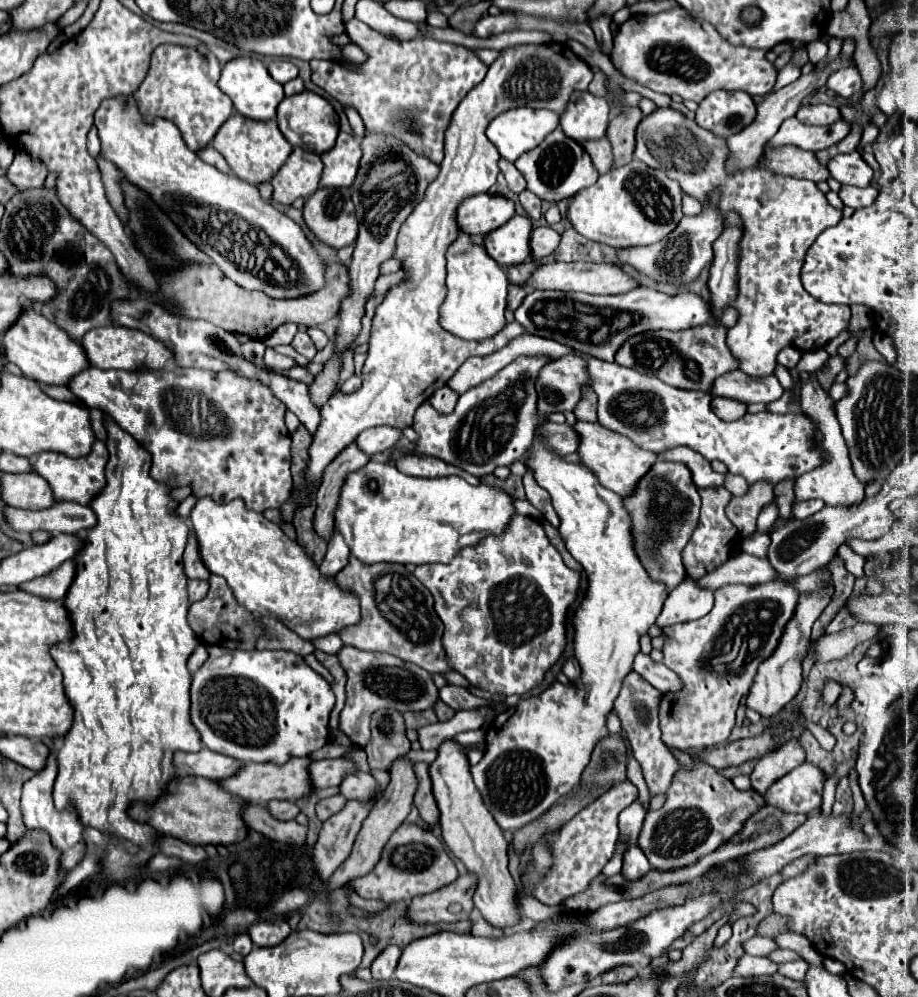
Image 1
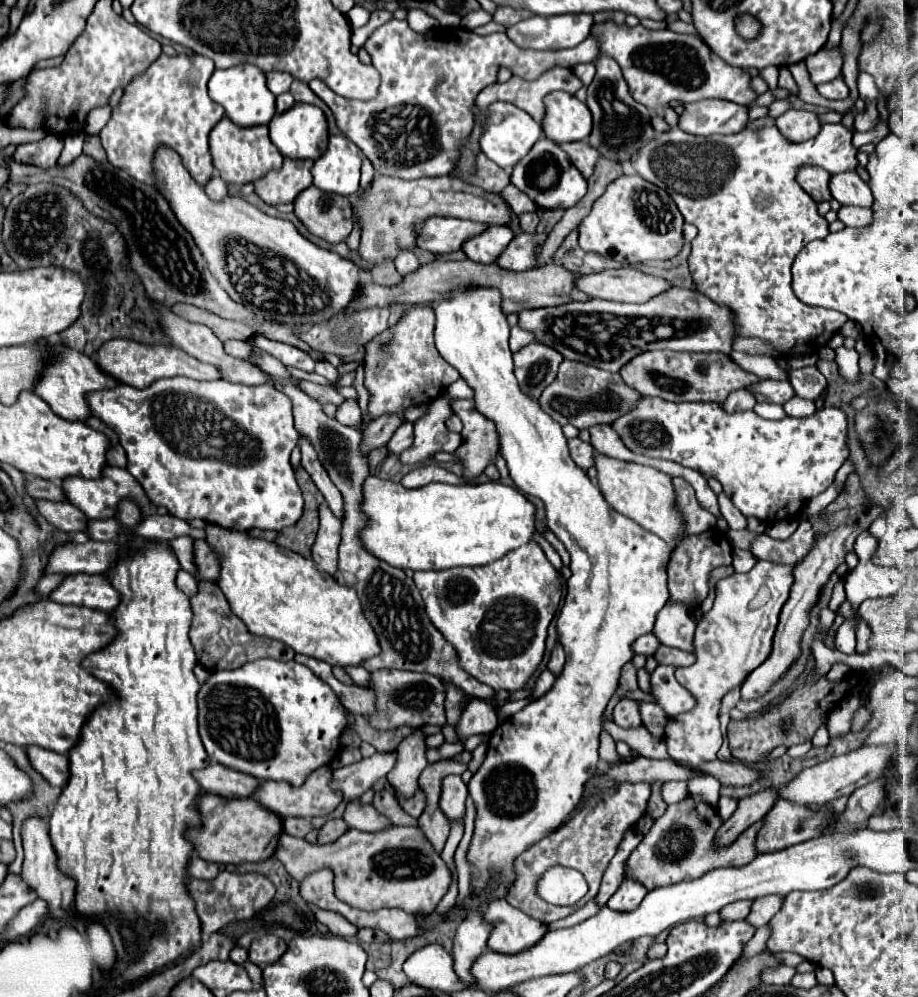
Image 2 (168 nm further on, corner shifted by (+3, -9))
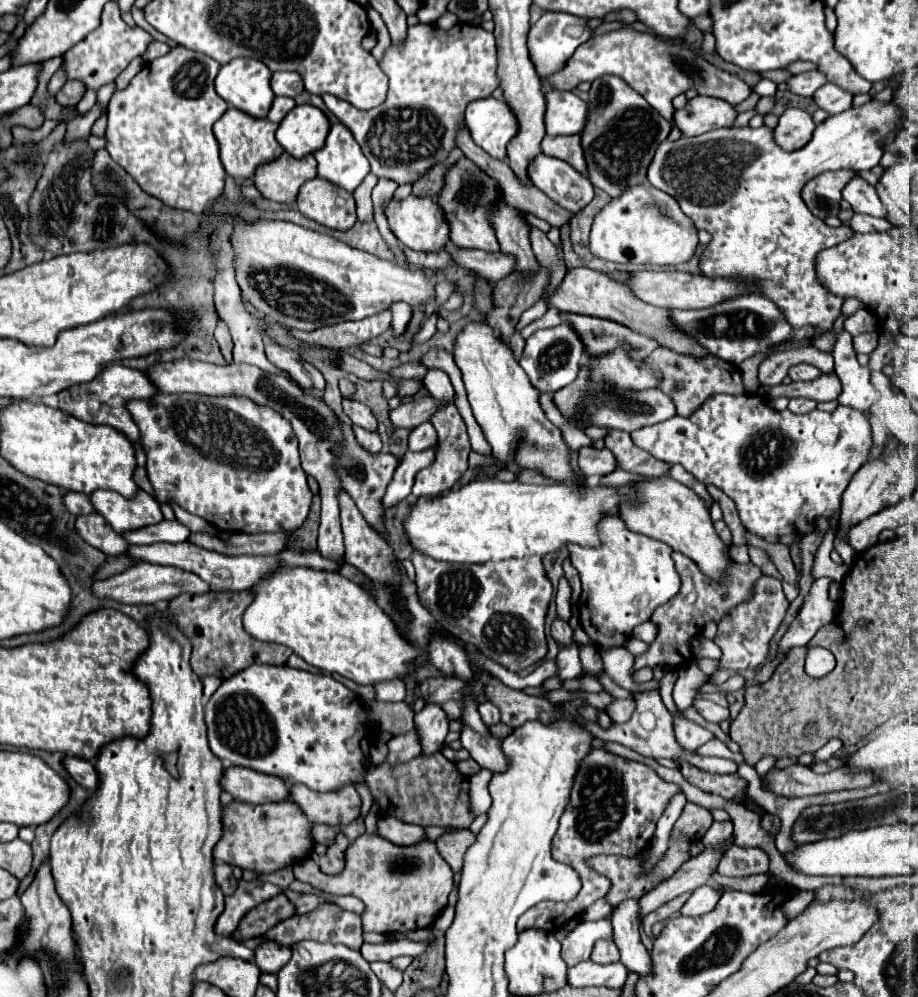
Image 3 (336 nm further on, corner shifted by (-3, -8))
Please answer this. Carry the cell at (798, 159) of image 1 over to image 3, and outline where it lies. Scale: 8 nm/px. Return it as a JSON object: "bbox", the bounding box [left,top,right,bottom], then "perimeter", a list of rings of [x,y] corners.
{"bbox":[802,170,858,220],"perimeter":[[[836,170],[820,174],[820,178],[816,176],[804,186],[802,200],[808,206],[808,210],[822,220],[828,216],[838,216],[842,188],[856,176],[858,172],[854,170]]]}

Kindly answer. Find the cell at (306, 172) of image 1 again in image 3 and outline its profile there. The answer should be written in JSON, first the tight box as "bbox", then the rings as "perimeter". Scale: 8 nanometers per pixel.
{"bbox":[254,152,316,204],"perimeter":[[[284,152],[276,160],[256,168],[254,186],[266,200],[292,204],[300,186],[312,178],[316,178],[316,160],[312,154],[292,158]]]}

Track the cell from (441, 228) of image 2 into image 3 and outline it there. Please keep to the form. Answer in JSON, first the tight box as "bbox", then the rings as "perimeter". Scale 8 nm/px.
{"bbox":[384,194,450,252],"perimeter":[[[410,194],[404,200],[392,198],[384,206],[384,214],[390,226],[390,232],[408,248],[412,250],[424,250],[424,252],[434,252],[434,250],[444,250],[444,240],[450,240],[448,236],[448,224],[444,220],[444,214],[440,212],[440,206],[432,198],[422,198]]]}

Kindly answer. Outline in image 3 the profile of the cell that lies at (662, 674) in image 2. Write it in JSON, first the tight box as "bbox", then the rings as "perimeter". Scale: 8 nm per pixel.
{"bbox":[694,698,730,724],"perimeter":[[[696,698],[694,700],[694,706],[698,708],[698,712],[708,720],[708,722],[714,722],[714,724],[720,724],[722,720],[730,720],[730,710],[728,708],[722,708],[710,700],[704,700],[704,698]]]}

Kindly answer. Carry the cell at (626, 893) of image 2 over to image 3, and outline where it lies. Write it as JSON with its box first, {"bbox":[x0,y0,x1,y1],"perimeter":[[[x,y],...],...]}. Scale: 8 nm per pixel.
{"bbox":[612,900,652,976],"perimeter":[[[624,900],[620,902],[616,908],[614,908],[614,914],[612,914],[612,928],[614,928],[614,942],[618,946],[618,952],[620,952],[620,962],[630,970],[630,972],[636,972],[638,976],[648,976],[652,974],[652,960],[650,960],[650,954],[648,950],[644,948],[644,944],[640,942],[640,920],[636,916],[638,912],[638,900]]]}

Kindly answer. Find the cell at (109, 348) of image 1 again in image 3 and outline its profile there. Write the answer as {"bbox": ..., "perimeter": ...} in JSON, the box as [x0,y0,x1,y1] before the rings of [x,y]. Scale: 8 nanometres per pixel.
{"bbox":[148,360,344,560],"perimeter":[[[176,360],[176,362],[160,362],[154,364],[148,372],[150,380],[156,384],[160,392],[166,394],[204,394],[204,396],[244,396],[250,398],[258,406],[268,406],[282,414],[290,424],[292,430],[300,442],[300,458],[302,468],[306,474],[316,478],[320,486],[320,500],[322,500],[322,512],[320,512],[320,528],[318,528],[318,550],[328,556],[340,560],[344,554],[344,540],[342,540],[342,528],[340,528],[340,506],[338,506],[338,494],[344,490],[338,470],[336,470],[336,446],[344,440],[342,424],[336,412],[322,400],[314,398],[310,394],[304,394],[300,386],[296,386],[288,376],[284,374],[268,374],[256,366],[250,364],[230,364],[230,366],[216,366],[208,362],[198,360]]]}

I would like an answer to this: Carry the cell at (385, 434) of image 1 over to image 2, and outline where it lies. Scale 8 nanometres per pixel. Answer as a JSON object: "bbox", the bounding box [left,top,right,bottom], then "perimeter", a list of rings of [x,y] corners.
{"bbox":[386,423,414,455],"perimeter":[[[402,423],[396,433],[392,435],[392,439],[386,443],[386,449],[388,453],[392,455],[400,455],[404,449],[408,449],[412,445],[412,439],[414,439],[414,433],[412,433],[412,425],[410,423]]]}

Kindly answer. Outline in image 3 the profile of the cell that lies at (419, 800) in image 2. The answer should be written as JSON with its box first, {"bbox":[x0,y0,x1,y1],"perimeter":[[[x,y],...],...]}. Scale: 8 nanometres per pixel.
{"bbox":[366,752,474,828],"perimeter":[[[442,752],[418,754],[404,764],[384,762],[366,774],[366,784],[382,816],[392,816],[406,824],[420,824],[424,828],[468,828],[474,822],[474,814],[470,812],[470,782],[456,770],[454,762],[444,758]]]}

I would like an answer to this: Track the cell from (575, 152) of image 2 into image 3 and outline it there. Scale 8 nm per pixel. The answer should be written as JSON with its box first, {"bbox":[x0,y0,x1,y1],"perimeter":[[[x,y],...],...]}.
{"bbox":[542,134,584,174],"perimeter":[[[572,134],[572,136],[544,136],[542,140],[542,152],[546,156],[554,156],[560,158],[568,164],[572,164],[572,168],[576,168],[578,172],[584,174],[584,154],[580,148],[580,136]]]}

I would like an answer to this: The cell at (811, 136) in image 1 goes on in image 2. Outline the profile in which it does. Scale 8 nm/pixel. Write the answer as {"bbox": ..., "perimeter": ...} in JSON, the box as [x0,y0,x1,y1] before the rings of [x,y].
{"bbox":[630,123,858,357],"perimeter":[[[842,123],[822,125],[822,131],[814,139],[802,143],[788,141],[776,125],[768,125],[766,129],[758,131],[744,129],[736,135],[710,137],[670,129],[644,143],[630,159],[630,165],[640,177],[668,191],[684,215],[684,221],[698,227],[698,235],[692,241],[692,253],[688,259],[692,279],[702,295],[732,311],[738,337],[762,339],[770,343],[782,357],[804,357],[826,347],[848,321],[848,317],[838,311],[804,305],[792,291],[790,273],[792,263],[802,247],[814,239],[824,239],[830,233],[828,221],[818,213],[816,201],[796,183],[796,169],[800,165],[818,165],[830,173],[838,173],[856,169],[858,165],[852,145],[852,131]]]}

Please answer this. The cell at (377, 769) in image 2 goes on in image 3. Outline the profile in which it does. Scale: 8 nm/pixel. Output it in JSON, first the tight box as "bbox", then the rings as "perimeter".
{"bbox":[388,728,422,764],"perimeter":[[[412,728],[410,732],[406,734],[400,734],[400,736],[394,736],[390,742],[388,742],[388,760],[392,760],[392,764],[398,764],[398,762],[404,762],[404,760],[410,760],[412,756],[420,754],[422,752],[422,746],[420,746],[420,734],[416,728]]]}

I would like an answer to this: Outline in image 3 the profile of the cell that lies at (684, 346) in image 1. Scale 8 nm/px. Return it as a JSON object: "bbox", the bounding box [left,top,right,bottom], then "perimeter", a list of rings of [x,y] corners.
{"bbox":[646,348,744,416],"perimeter":[[[656,348],[646,360],[648,360],[648,364],[652,364],[652,368],[660,368],[660,372],[664,372],[660,390],[668,392],[668,396],[672,396],[680,416],[690,416],[692,412],[696,412],[700,408],[700,404],[706,398],[710,398],[712,394],[718,394],[718,392],[742,394],[744,392],[740,370],[734,364],[728,364],[716,356],[706,356],[704,360],[696,360],[694,356],[692,358],[680,356],[668,348]]]}

